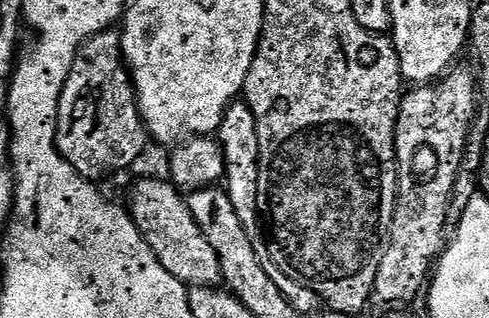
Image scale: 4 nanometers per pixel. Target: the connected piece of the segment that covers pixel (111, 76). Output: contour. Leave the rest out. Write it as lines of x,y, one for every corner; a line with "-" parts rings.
102,32
94,34
93,37
88,38
75,54
75,59
71,65
71,70
67,74
67,79
63,85
63,91
59,97
59,116
55,119
55,147
59,149
59,154
64,158
70,166
76,170
82,178
88,180
100,180
99,178
107,178
110,174
115,174
118,170
127,170
139,157
143,154
143,149
149,143
149,136
145,131
142,119
139,116
137,107
133,101
133,87
129,79
128,73
125,71
125,64
121,59
121,47
119,44
119,37
116,33

